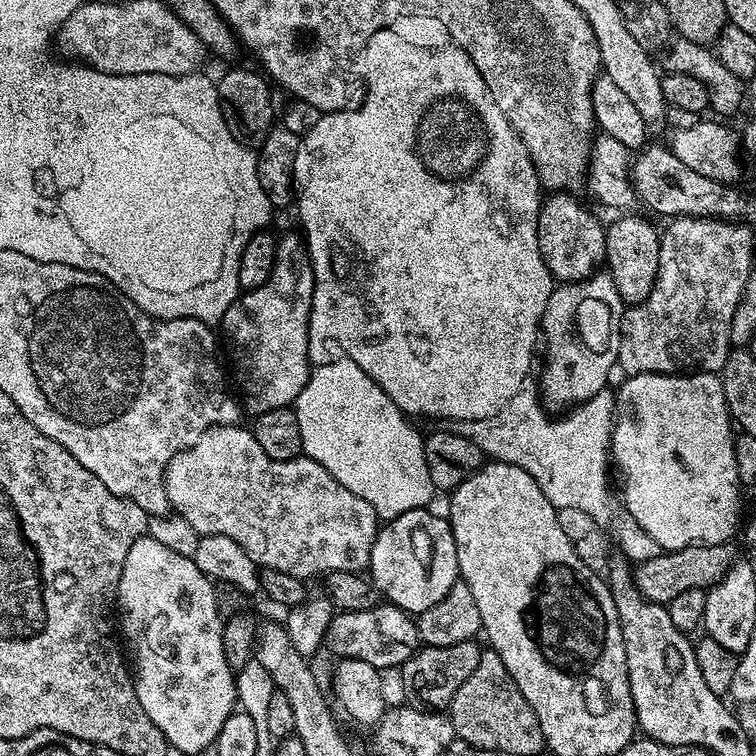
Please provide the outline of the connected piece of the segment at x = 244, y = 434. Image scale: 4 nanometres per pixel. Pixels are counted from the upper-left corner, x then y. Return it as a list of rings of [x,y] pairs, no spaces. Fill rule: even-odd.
[[[223,424],[220,428],[212,428],[205,436],[200,437],[191,448],[176,455],[168,463],[168,468],[164,472],[164,489],[168,495],[171,511],[173,513],[176,511],[196,531],[196,534],[200,536],[224,534],[226,538],[232,538],[234,542],[238,542],[238,546],[242,546],[242,550],[246,550],[246,554],[250,554],[252,561],[261,569],[282,570],[282,574],[294,574],[301,578],[316,576],[319,572],[321,574],[329,572],[354,572],[360,574],[367,569],[370,554],[374,550],[374,542],[378,531],[378,517],[374,506],[370,506],[370,502],[359,500],[354,494],[350,494],[350,490],[346,490],[346,486],[342,486],[336,481],[334,474],[330,474],[330,470],[326,470],[326,466],[314,462],[309,456],[301,454],[292,460],[270,458],[264,453],[262,446],[258,446],[258,442],[252,436],[251,431],[247,427],[244,428],[244,426]]]

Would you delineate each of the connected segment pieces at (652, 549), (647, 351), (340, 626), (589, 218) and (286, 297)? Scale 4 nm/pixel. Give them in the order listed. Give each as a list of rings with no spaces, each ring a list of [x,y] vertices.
[[[525,386],[498,410],[493,416],[480,416],[479,418],[456,418],[451,421],[450,430],[455,436],[466,438],[478,446],[478,450],[485,457],[493,461],[501,460],[507,464],[518,466],[538,482],[542,494],[550,498],[556,509],[569,508],[570,510],[583,510],[590,514],[594,522],[610,537],[611,543],[616,544],[625,560],[635,562],[637,565],[652,559],[662,552],[658,542],[642,530],[634,522],[632,516],[624,511],[623,507],[612,505],[612,496],[608,493],[608,468],[610,472],[610,441],[612,438],[612,425],[616,419],[616,392],[611,387],[598,390],[594,398],[575,405],[567,414],[560,414],[557,420],[551,420],[549,409],[542,403],[542,397],[535,387]]]
[[[677,216],[667,229],[663,229],[658,250],[658,274],[650,294],[641,304],[624,309],[618,320],[618,368],[628,376],[670,372],[687,374],[690,372],[721,373],[728,361],[728,353],[733,347],[730,338],[730,324],[738,302],[742,302],[752,260],[753,229],[747,223],[721,220],[719,218],[697,218]]]
[[[387,602],[357,612],[337,611],[324,635],[324,644],[336,658],[370,662],[370,666],[381,670],[399,669],[421,647],[420,631],[416,628],[415,619]]]
[[[560,190],[543,201],[538,214],[538,250],[550,270],[553,281],[560,284],[573,284],[585,280],[597,271],[606,260],[606,234],[605,225],[584,204],[579,204],[567,191]]]
[[[280,236],[274,270],[262,286],[245,291],[226,310],[224,336],[232,347],[236,376],[245,392],[242,404],[252,414],[295,405],[308,381],[308,315],[314,294],[314,274],[304,237]]]

